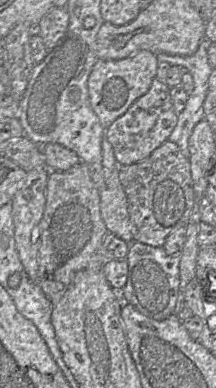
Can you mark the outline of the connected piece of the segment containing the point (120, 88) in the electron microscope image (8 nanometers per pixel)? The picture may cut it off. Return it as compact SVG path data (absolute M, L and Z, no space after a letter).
M141 50L121 60L98 60L88 78L88 93L91 107L107 129L117 118L144 95L157 78L157 55L148 50Z

